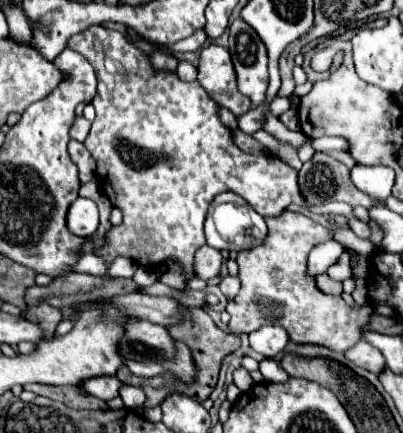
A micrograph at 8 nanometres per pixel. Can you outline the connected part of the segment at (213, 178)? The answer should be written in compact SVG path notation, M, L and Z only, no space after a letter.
M92 25L90 29L68 39L68 47L84 55L96 71L98 77L98 93L92 99L96 109L96 119L92 121L92 129L84 141L86 149L92 153L96 161L96 175L100 177L102 189L108 195L110 203L122 211L122 223L118 227L108 229L108 237L104 237L104 245L92 245L92 237L84 239L84 251L94 253L104 259L106 269L110 269L116 257L128 257L146 267L162 265L164 261L174 261L182 267L186 281L196 277L194 273L194 253L200 249L204 241L204 217L208 211L208 203L222 189L234 191L244 197L260 215L278 217L288 205L296 203L306 207L312 213L340 213L346 215L352 223L352 231L368 239L370 229L366 223L358 221L352 215L352 207L346 203L330 203L330 205L308 205L298 185L298 171L288 163L268 157L268 155L248 155L240 151L232 141L232 131L222 123L218 113L218 103L208 97L198 81L180 81L174 71L154 69L150 63L150 55L132 45L120 31L106 29L102 25Z

